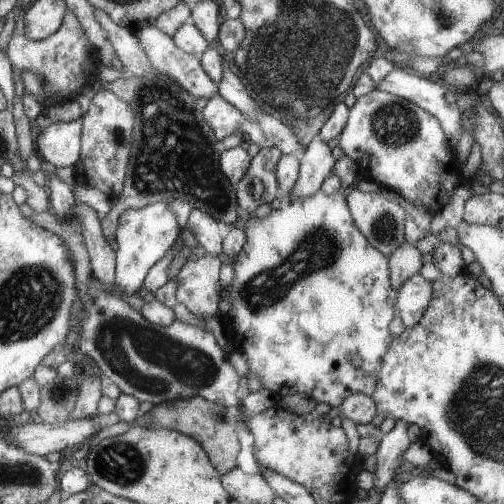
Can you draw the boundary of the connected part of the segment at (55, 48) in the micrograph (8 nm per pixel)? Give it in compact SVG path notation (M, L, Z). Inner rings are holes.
M68 9L63 18L63 26L54 34L39 41L29 41L24 35L12 35L5 53L15 68L21 71L35 72L43 79L44 106L60 101L86 86L88 82L88 64L92 64L92 44L86 38L78 18Z

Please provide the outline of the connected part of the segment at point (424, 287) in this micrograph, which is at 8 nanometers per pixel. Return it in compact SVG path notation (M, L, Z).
M420 273L411 276L399 288L396 306L400 311L400 318L405 328L409 329L419 324L433 298L433 284Z

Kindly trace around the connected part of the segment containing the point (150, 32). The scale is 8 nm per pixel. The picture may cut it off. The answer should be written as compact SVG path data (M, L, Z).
M152 25L150 27L142 26L134 32L138 37L140 44L144 47L149 61L156 71L159 71L171 79L174 79L182 88L185 88L192 96L196 98L209 99L213 94L219 94L217 82L211 79L209 74L206 74L205 68L199 57L192 56L180 48L177 48L176 43L165 32L162 32L158 27Z

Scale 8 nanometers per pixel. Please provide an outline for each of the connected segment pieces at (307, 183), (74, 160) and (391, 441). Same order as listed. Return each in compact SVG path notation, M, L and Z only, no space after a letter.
M314 136L299 157L299 177L290 193L303 199L321 190L326 177L332 174L337 158L332 155L328 143L318 136Z
M82 115L76 120L48 122L35 142L35 150L52 167L75 167L82 156L82 134Z
M402 419L395 422L394 428L382 437L377 453L377 470L374 472L374 486L381 492L393 480L396 468L404 463L402 455L410 446L409 424Z

